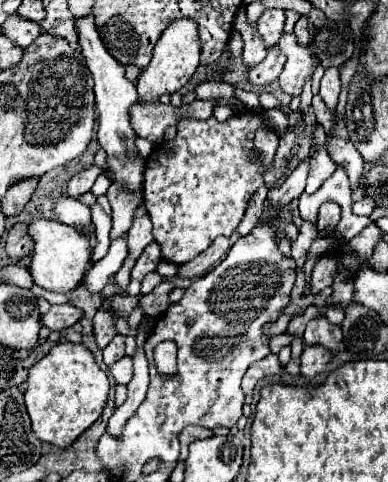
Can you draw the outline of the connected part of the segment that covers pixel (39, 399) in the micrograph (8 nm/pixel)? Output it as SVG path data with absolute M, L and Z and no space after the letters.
M61 342L45 358L31 366L25 390L25 408L31 418L33 434L53 446L69 446L103 412L109 396L107 374L97 366L95 356L85 344Z

